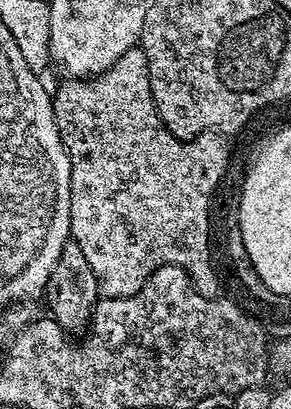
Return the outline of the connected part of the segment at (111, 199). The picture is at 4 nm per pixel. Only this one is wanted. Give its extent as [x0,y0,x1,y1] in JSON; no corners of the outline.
[52,46,229,299]

